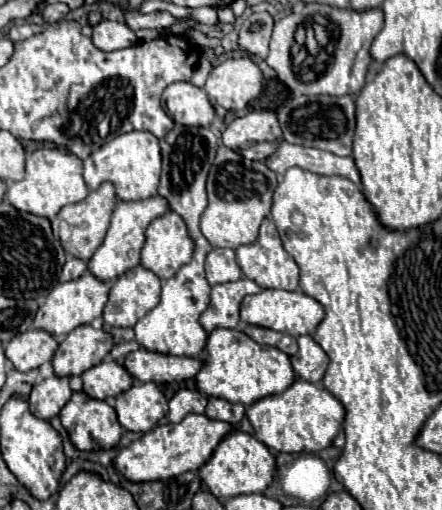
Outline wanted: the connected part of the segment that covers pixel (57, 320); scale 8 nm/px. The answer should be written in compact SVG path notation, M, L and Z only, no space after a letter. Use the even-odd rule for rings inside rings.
M90 272L82 274L82 278L74 282L60 282L58 286L54 286L54 290L48 294L44 304L38 308L34 318L34 328L44 330L52 336L66 336L74 328L82 324L90 324L94 318L102 316L104 304L108 300L108 290L110 288L102 280L94 278Z

